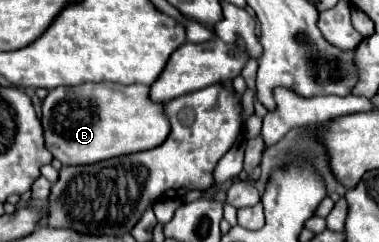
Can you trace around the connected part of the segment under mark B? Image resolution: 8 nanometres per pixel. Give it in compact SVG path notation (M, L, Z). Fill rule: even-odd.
M80 84L74 88L54 88L42 102L42 128L46 148L66 164L94 164L98 160L150 150L162 144L170 124L162 106L146 102L148 86L142 84Z

